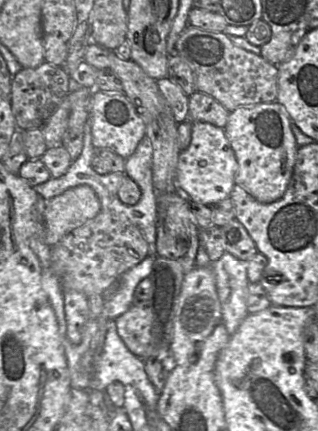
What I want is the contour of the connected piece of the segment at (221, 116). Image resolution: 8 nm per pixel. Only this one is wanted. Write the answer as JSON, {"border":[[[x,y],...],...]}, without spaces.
{"border":[[[196,91],[189,97],[190,121],[208,122],[224,128],[230,112],[208,94]]]}

